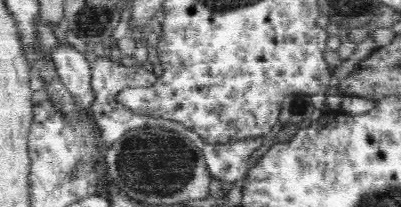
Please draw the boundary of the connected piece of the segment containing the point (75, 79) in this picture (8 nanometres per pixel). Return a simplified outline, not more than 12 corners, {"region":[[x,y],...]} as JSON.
{"region":[[64,40],[51,56],[61,83],[90,112],[95,93],[85,55]]}

